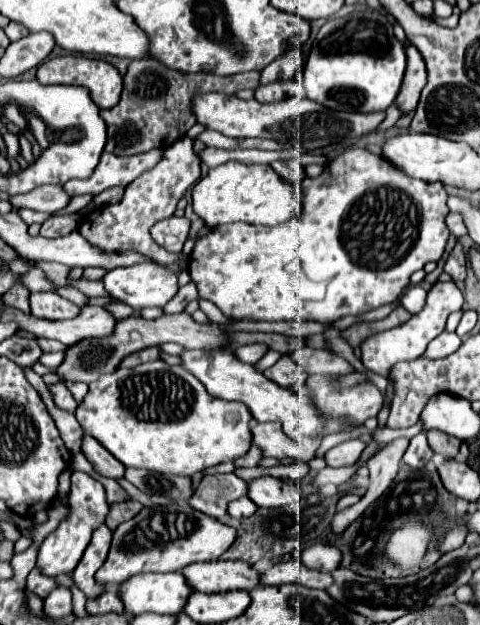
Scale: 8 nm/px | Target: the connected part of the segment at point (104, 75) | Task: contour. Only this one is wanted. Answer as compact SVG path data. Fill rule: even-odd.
M64 55L46 61L38 69L38 81L42 85L82 85L90 91L92 101L100 109L112 109L120 101L120 93L122 93L122 77L118 69L102 59L90 59L84 55Z

